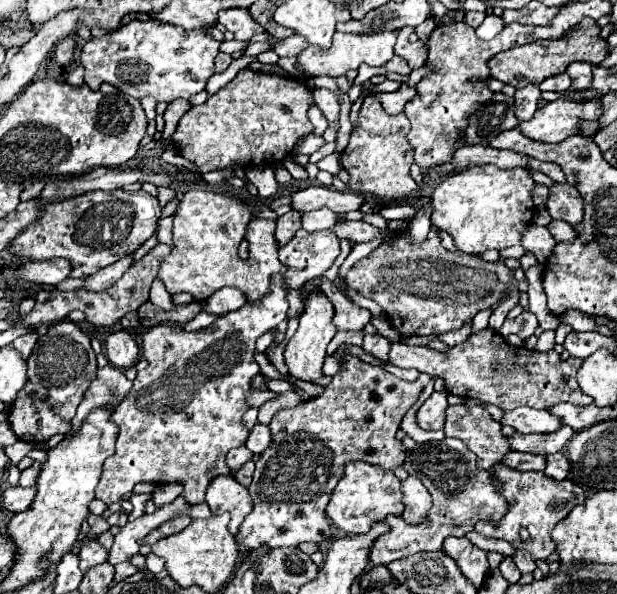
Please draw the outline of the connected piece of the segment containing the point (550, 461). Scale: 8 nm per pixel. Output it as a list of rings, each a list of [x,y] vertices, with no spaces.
[[[559,452],[559,454],[553,454],[553,456],[547,456],[547,468],[543,470],[547,476],[553,476],[555,480],[565,480],[567,474],[569,474],[569,460]]]

